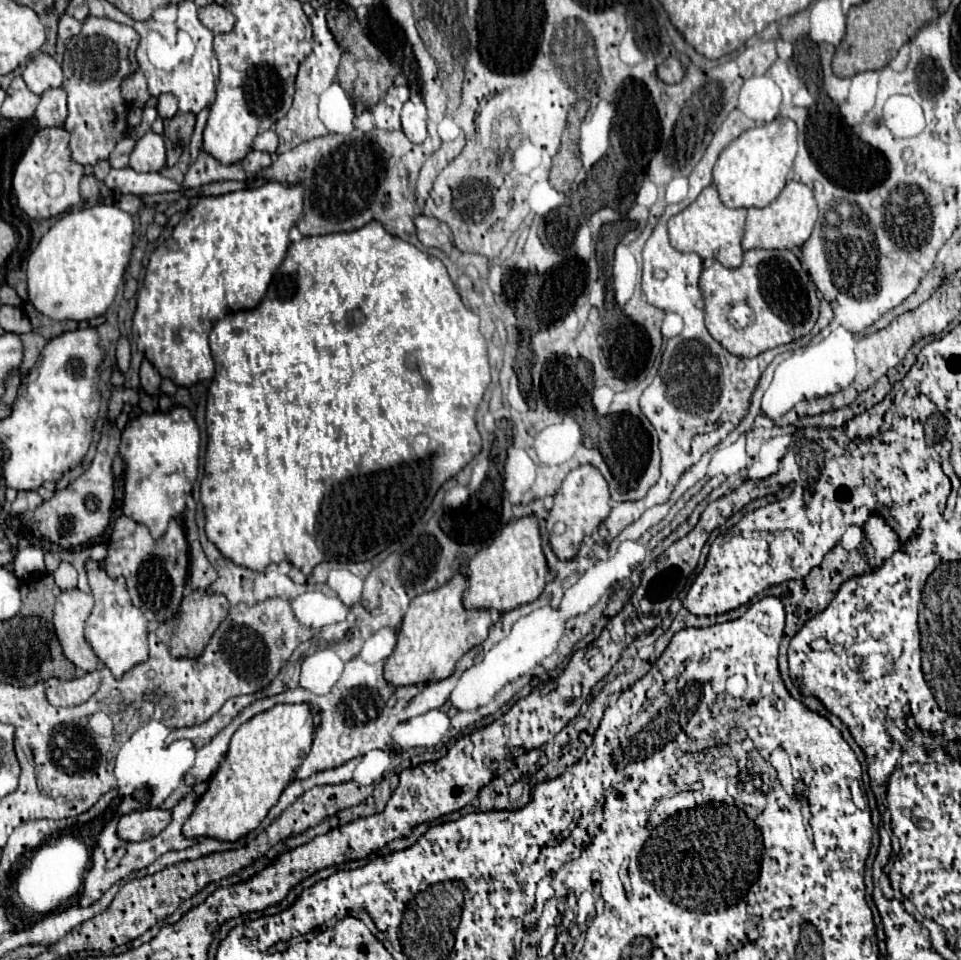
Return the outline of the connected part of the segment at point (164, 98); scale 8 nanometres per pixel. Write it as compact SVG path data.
M170 93L160 95L156 109L158 109L158 115L160 115L162 119L170 119L170 117L174 117L176 111L178 111L178 101L176 101L174 95L170 95Z

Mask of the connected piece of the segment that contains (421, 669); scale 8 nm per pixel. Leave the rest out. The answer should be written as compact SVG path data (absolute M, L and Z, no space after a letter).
M454 575L442 587L418 595L404 615L398 643L394 653L386 659L384 675L394 685L414 685L446 679L454 673L456 661L480 645L488 637L490 611L488 609L466 609L462 605L462 593L468 587L464 575Z

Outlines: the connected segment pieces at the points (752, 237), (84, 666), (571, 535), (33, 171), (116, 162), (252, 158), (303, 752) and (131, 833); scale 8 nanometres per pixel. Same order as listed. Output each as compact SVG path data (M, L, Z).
M788 181L782 193L762 209L750 207L748 217L746 217L746 229L744 229L744 239L742 239L742 249L792 249L800 247L808 237L810 231L814 229L814 223L818 219L818 207L812 195L812 189L806 187L804 183Z
M78 587L62 591L54 605L54 627L64 655L82 671L94 671L98 667L98 657L84 637L84 623L92 607L92 595Z
M590 463L572 469L566 475L562 487L558 489L554 497L554 507L550 509L550 515L546 519L548 537L558 559L572 559L578 553L578 547L584 541L584 537L596 531L598 523L602 523L602 519L606 519L608 513L610 513L610 493L608 481L602 477L602 473Z
M64 127L40 129L24 157L18 161L12 177L12 189L18 199L18 207L32 219L48 219L80 203L78 183L84 175L84 167L72 161L70 133Z
M124 137L116 143L116 149L110 153L110 165L112 167L128 167L128 157L130 157L130 151L134 149L134 139L130 137Z
M250 151L244 159L242 159L242 167L248 175L256 175L258 171L266 169L270 165L270 155L262 153L262 151Z
M278 703L242 723L232 735L224 761L210 777L208 791L198 799L184 823L184 835L238 839L256 829L310 753L316 733L314 715L308 703Z
M160 807L132 811L120 819L118 835L122 835L122 839L130 839L130 841L150 839L150 837L158 835L170 823L170 819L172 819L172 811L160 809Z

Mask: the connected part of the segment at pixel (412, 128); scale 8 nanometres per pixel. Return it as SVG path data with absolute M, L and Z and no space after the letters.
M406 101L402 107L402 131L412 143L426 139L426 105L422 101Z

